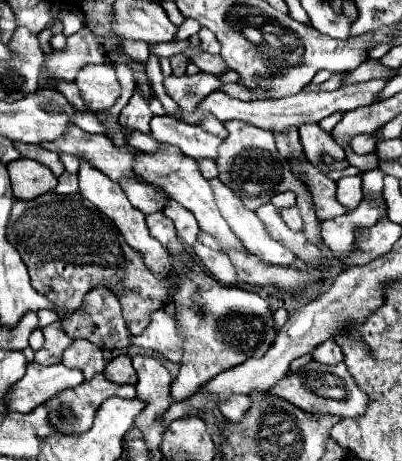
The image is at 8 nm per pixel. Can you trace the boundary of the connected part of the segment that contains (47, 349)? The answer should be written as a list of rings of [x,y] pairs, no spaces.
[[[59,321],[43,327],[41,331],[43,331],[43,337],[45,337],[45,343],[35,353],[35,363],[41,363],[41,365],[59,363],[63,351],[71,345],[73,339],[69,335],[65,335],[65,331],[61,329],[61,323]]]

